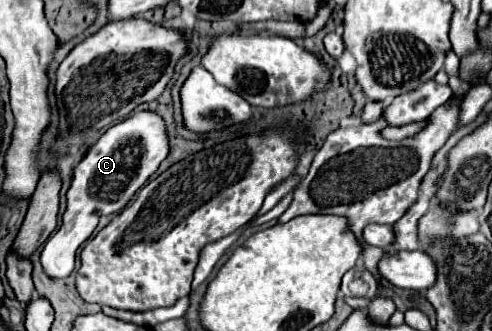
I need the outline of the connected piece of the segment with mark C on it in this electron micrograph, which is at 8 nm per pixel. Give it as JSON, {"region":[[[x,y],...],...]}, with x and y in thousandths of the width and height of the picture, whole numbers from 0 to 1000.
{"region":[[[283,335],[217,390],[152,511],[144,571],[136,577],[136,637],[128,644],[128,674],[96,722],[83,758],[83,801],[91,831],[100,831],[104,843],[140,837],[152,807],[152,764],[165,734],[177,728],[193,698],[193,686],[201,680],[201,656],[242,644],[266,607],[278,571],[287,571],[319,517],[339,468],[339,378],[331,353],[311,335]]]}

